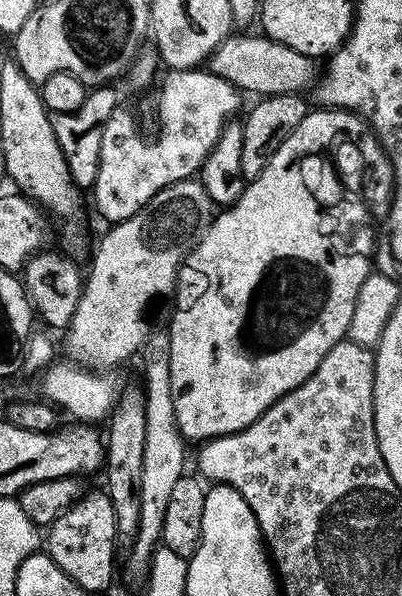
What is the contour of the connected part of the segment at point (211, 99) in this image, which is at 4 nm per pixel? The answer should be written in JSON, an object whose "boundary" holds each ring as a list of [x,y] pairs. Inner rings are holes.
{"boundary":[[[203,68],[177,69],[167,74],[164,82],[159,82],[160,90],[156,93],[156,109],[160,113],[168,113],[168,129],[164,129],[156,137],[156,142],[147,141],[136,126],[136,117],[130,110],[117,107],[114,115],[110,115],[110,123],[106,123],[106,132],[102,135],[102,155],[98,165],[98,179],[92,184],[90,196],[96,200],[96,209],[108,220],[108,223],[125,221],[140,212],[158,191],[162,191],[175,181],[187,181],[199,174],[204,160],[218,143],[225,124],[237,116],[240,109],[241,90],[226,79],[214,77]]]}

